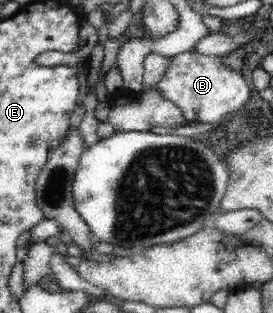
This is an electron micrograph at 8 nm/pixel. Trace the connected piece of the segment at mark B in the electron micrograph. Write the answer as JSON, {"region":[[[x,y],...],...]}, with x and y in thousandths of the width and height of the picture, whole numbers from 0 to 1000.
{"region":[[[714,150],[623,179],[623,198],[568,281],[593,316],[659,345],[681,396],[813,396],[842,364],[879,355],[916,307],[916,281],[886,233],[828,204],[821,179],[755,179]]]}

